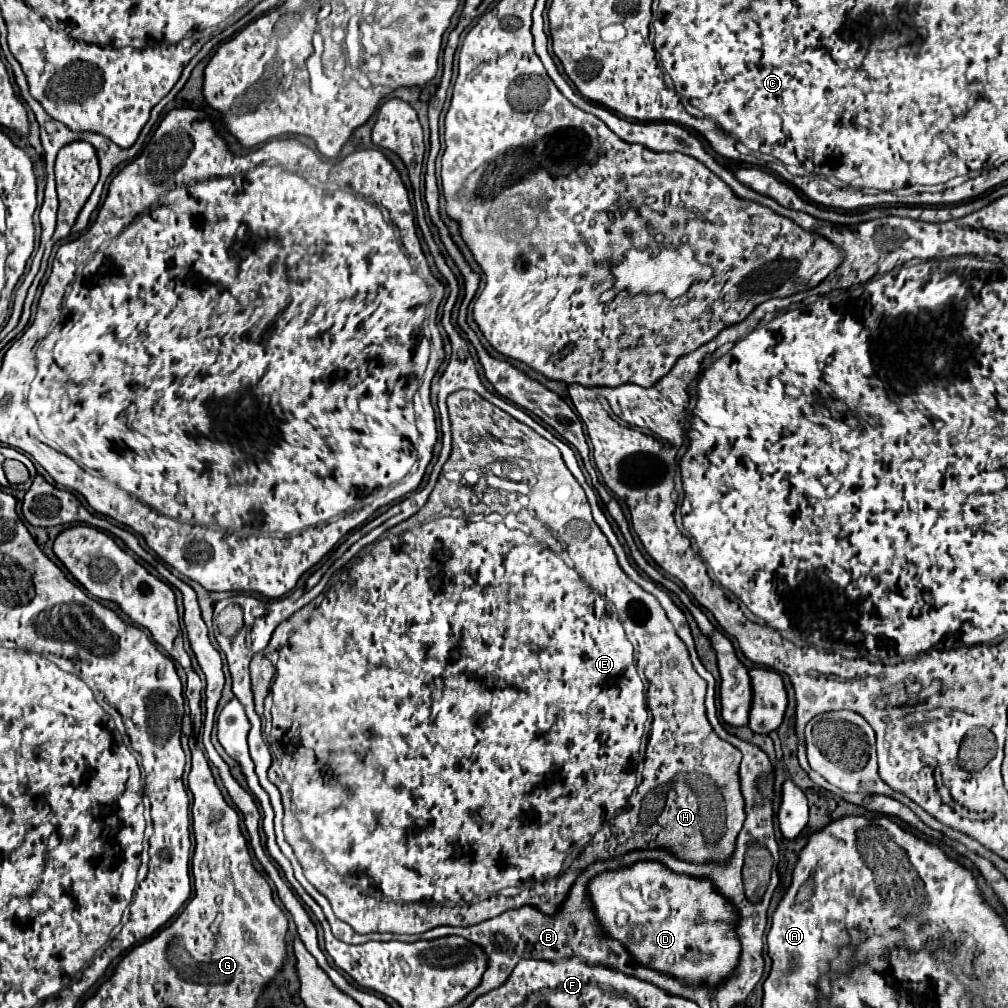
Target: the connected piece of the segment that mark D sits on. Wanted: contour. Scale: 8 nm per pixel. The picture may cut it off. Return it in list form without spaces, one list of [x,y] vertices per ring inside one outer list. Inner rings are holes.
[[[636,862],[624,870],[600,874],[590,882],[588,890],[604,932],[620,940],[642,966],[672,974],[686,984],[706,982],[716,986],[738,964],[742,950],[734,932],[738,916],[734,906],[714,892],[710,880],[696,880],[686,874],[678,876],[660,862]],[[622,886],[642,894],[642,912],[622,900]],[[618,912],[628,912],[628,926],[616,926]]]

